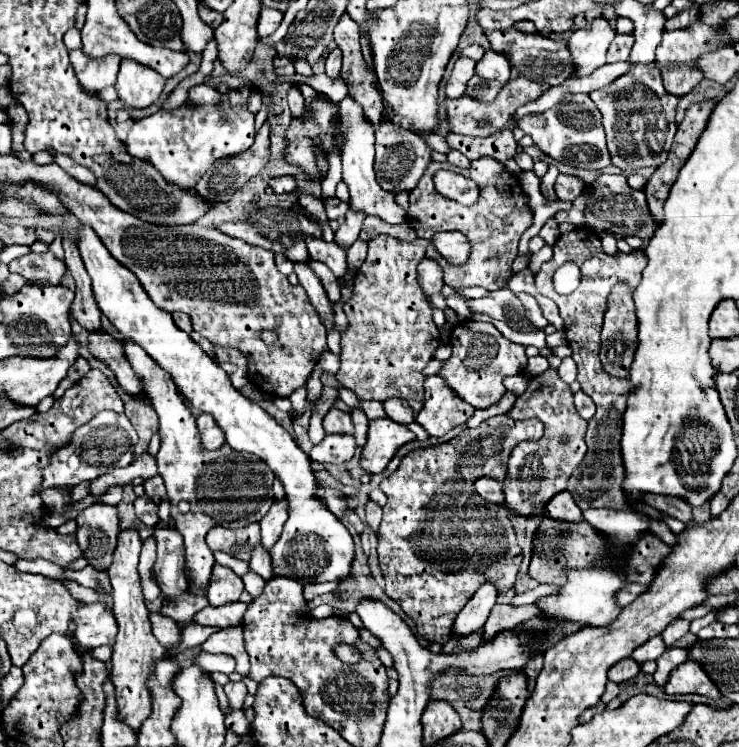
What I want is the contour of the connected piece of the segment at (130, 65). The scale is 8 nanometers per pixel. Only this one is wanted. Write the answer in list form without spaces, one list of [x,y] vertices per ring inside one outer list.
[[[124,59],[120,63],[120,73],[116,81],[116,91],[120,101],[128,109],[144,109],[160,99],[164,91],[164,77],[156,71],[132,61]]]

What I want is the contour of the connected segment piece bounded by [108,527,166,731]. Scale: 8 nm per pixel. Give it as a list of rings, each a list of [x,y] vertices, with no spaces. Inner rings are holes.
[[[122,529],[118,535],[118,545],[112,555],[112,565],[108,567],[108,577],[112,583],[112,599],[114,599],[114,615],[118,621],[118,635],[112,653],[112,681],[116,687],[116,703],[118,715],[124,723],[128,723],[134,731],[138,731],[140,723],[148,719],[152,711],[152,695],[148,695],[148,675],[152,671],[152,659],[160,659],[166,655],[166,649],[154,639],[148,621],[148,609],[142,593],[142,579],[138,573],[138,555],[140,555],[140,535],[138,529]]]

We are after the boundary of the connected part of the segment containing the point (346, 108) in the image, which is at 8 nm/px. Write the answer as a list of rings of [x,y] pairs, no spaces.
[[[346,95],[346,99],[340,101],[340,127],[344,129],[344,143],[342,143],[342,165],[344,165],[344,183],[350,189],[350,207],[364,211],[366,215],[376,215],[388,223],[404,223],[406,211],[396,205],[394,193],[384,191],[374,177],[372,157],[374,157],[374,125],[364,115],[364,109],[360,103],[352,99],[352,95]]]

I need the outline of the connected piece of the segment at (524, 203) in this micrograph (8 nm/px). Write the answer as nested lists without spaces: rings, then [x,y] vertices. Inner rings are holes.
[[[474,159],[470,167],[458,169],[450,163],[430,163],[428,171],[424,171],[420,183],[410,193],[410,209],[408,209],[408,223],[414,227],[416,233],[432,233],[432,225],[444,225],[446,231],[462,231],[470,239],[472,253],[462,267],[448,265],[434,247],[428,247],[426,257],[436,259],[444,271],[444,283],[452,289],[460,287],[484,287],[484,289],[502,289],[506,287],[506,279],[512,275],[512,261],[518,255],[518,241],[522,233],[532,225],[534,209],[528,203],[528,195],[520,187],[520,181],[512,177],[506,167],[498,159]],[[438,169],[456,169],[464,177],[470,177],[480,187],[480,197],[474,205],[464,207],[456,201],[442,197],[434,185],[432,175]]]

